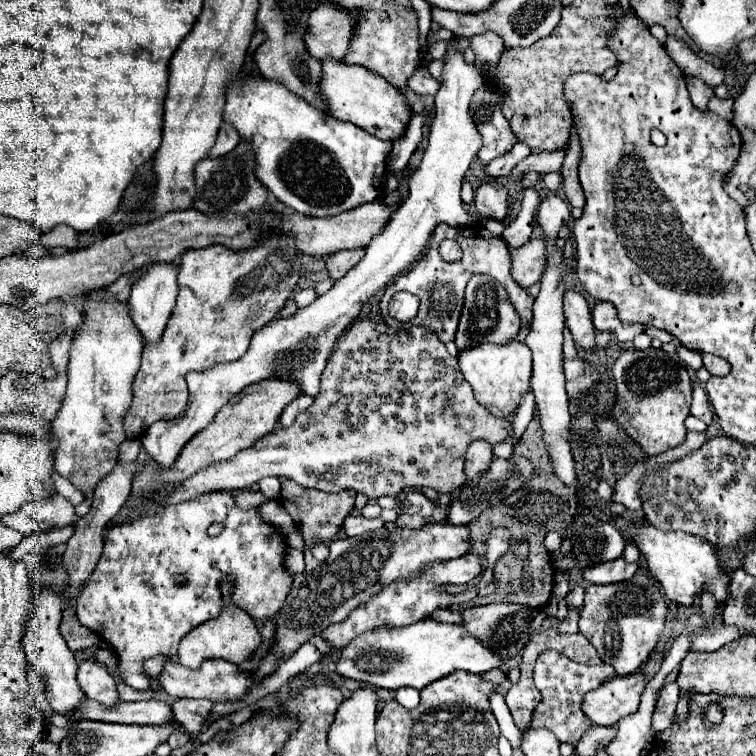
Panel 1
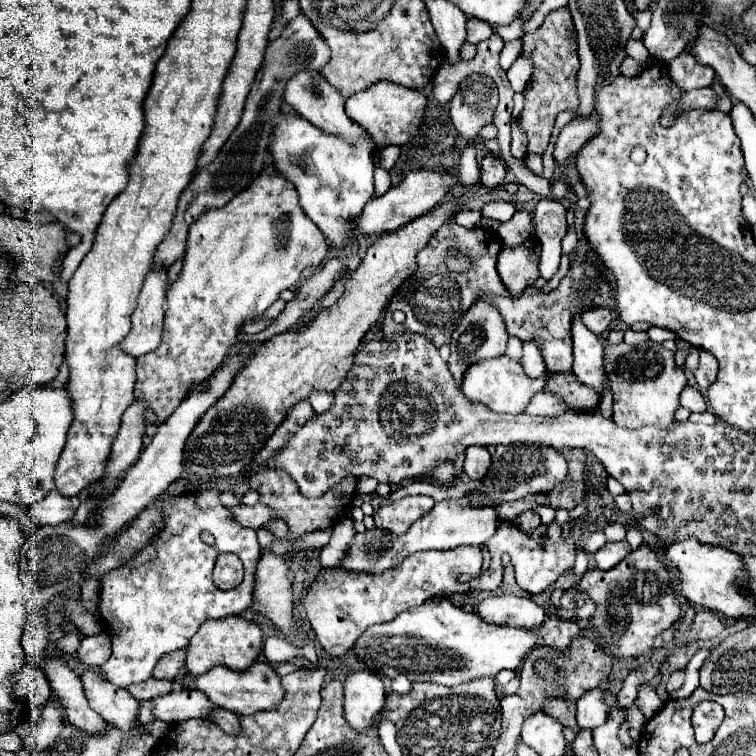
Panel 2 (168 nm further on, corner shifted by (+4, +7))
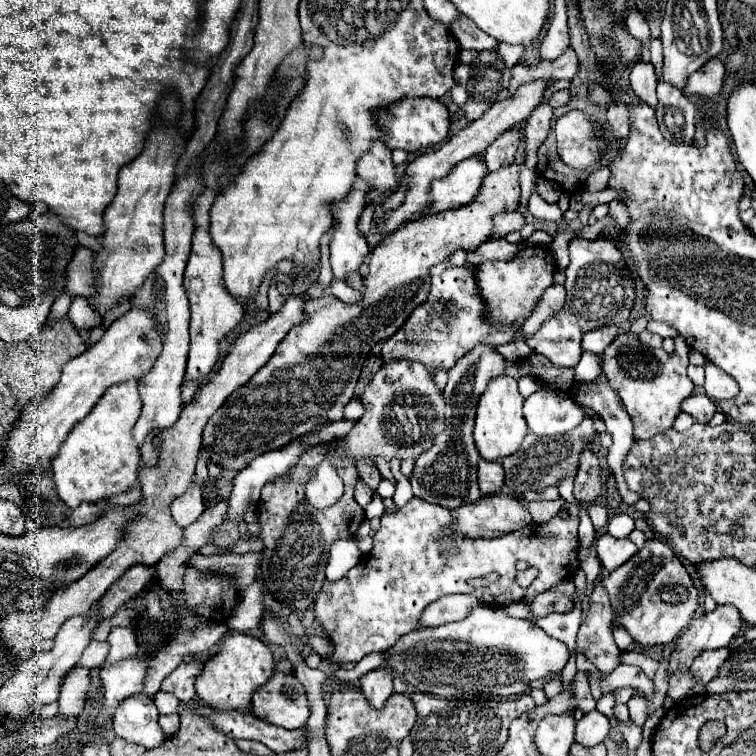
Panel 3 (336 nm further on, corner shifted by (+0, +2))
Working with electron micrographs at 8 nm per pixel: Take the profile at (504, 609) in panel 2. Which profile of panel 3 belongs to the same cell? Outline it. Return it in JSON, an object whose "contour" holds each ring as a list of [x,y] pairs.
{"contour":[[[548,590],[548,592],[542,592],[534,598],[534,604],[532,604],[532,614],[534,616],[548,616],[552,612],[560,612],[560,614],[566,614],[574,608],[572,600],[564,594],[558,594],[556,590]]]}

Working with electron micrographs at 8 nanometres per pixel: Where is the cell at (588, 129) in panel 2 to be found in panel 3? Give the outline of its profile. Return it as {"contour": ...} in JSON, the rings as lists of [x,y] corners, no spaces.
{"contour":[[[614,104],[608,108],[606,132],[614,140],[624,140],[630,130],[630,110],[626,104]]]}

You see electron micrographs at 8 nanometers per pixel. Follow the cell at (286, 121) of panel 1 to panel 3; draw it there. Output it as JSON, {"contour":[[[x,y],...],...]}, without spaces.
{"contour":[[[358,178],[354,188],[348,192],[348,196],[342,202],[336,202],[336,206],[332,206],[332,214],[334,214],[334,220],[338,224],[334,224],[336,232],[334,232],[332,242],[330,242],[330,266],[332,266],[332,272],[334,272],[336,280],[346,282],[346,278],[352,272],[358,272],[358,268],[364,264],[364,260],[370,252],[364,236],[358,234],[358,218],[360,218],[360,214],[366,206],[366,196],[368,194],[370,194],[370,186],[362,178]]]}

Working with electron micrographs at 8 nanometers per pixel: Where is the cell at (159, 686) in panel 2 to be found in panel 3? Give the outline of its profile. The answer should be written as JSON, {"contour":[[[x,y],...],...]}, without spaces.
{"contour":[[[194,660],[190,664],[180,664],[164,682],[162,682],[162,690],[176,694],[176,698],[180,702],[190,702],[196,696],[194,690],[194,680],[202,674],[206,660]]]}

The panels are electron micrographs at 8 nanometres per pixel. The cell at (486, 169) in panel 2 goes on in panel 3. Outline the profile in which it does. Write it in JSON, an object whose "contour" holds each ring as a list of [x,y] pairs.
{"contour":[[[512,128],[512,130],[506,130],[496,142],[492,142],[484,154],[484,162],[486,162],[488,170],[498,170],[502,166],[510,166],[516,158],[520,138],[522,138],[522,130]]]}

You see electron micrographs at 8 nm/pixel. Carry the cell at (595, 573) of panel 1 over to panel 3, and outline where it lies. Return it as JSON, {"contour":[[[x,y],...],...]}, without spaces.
{"contour":[[[602,534],[596,542],[598,546],[598,556],[602,560],[602,566],[604,570],[612,572],[616,570],[618,566],[622,566],[626,560],[630,560],[634,554],[636,554],[636,544],[630,540],[630,538],[614,538],[612,534]]]}

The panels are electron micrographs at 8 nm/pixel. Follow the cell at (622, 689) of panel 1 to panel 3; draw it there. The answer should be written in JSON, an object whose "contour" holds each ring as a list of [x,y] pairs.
{"contour":[[[592,710],[592,712],[584,714],[584,718],[578,722],[574,742],[580,746],[586,746],[586,748],[592,748],[606,740],[608,730],[610,730],[608,718],[604,714],[600,714],[598,710]]]}

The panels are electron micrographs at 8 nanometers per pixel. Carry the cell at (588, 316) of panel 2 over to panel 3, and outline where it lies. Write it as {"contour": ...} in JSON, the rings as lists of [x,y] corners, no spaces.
{"contour":[[[604,326],[604,328],[592,330],[592,332],[584,334],[584,338],[582,338],[582,350],[604,354],[606,346],[616,338],[616,334],[618,334],[618,326]]]}

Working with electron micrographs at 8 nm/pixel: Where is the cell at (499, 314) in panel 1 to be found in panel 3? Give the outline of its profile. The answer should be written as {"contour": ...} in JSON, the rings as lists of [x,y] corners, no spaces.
{"contour":[[[476,346],[472,352],[468,352],[452,370],[448,370],[448,384],[444,388],[444,400],[446,400],[446,430],[440,432],[432,440],[432,448],[420,454],[414,464],[414,472],[410,476],[412,492],[416,498],[438,504],[442,508],[454,510],[464,504],[476,502],[482,492],[478,488],[478,450],[474,446],[472,428],[474,428],[474,416],[476,416],[476,402],[480,400],[480,394],[484,394],[488,382],[504,372],[506,360],[494,352],[494,348],[488,346]]]}

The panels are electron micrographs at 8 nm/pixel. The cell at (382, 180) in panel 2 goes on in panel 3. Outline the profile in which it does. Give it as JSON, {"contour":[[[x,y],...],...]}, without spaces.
{"contour":[[[366,206],[364,212],[360,214],[360,220],[358,220],[360,234],[368,234],[370,226],[372,226],[372,214],[374,214],[374,210],[376,210],[376,206]]]}

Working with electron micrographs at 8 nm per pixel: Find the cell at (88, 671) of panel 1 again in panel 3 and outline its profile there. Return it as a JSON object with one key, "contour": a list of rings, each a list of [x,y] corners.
{"contour":[[[142,694],[126,698],[118,706],[112,718],[112,730],[120,738],[140,744],[146,750],[162,746],[166,740],[166,734],[158,726],[158,710],[152,704],[152,698]]]}

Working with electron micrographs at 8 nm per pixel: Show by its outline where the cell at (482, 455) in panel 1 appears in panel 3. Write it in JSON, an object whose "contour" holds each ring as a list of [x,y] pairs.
{"contour":[[[480,460],[478,464],[478,484],[482,494],[496,494],[504,486],[504,468],[500,462]]]}

